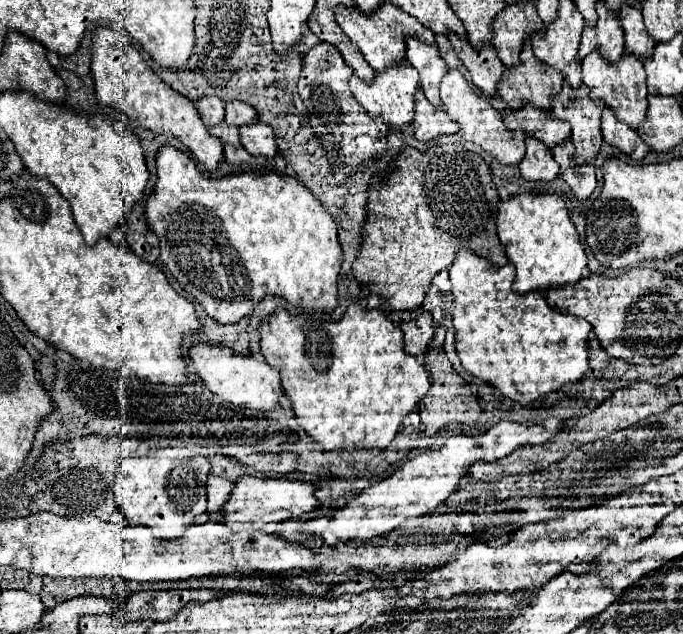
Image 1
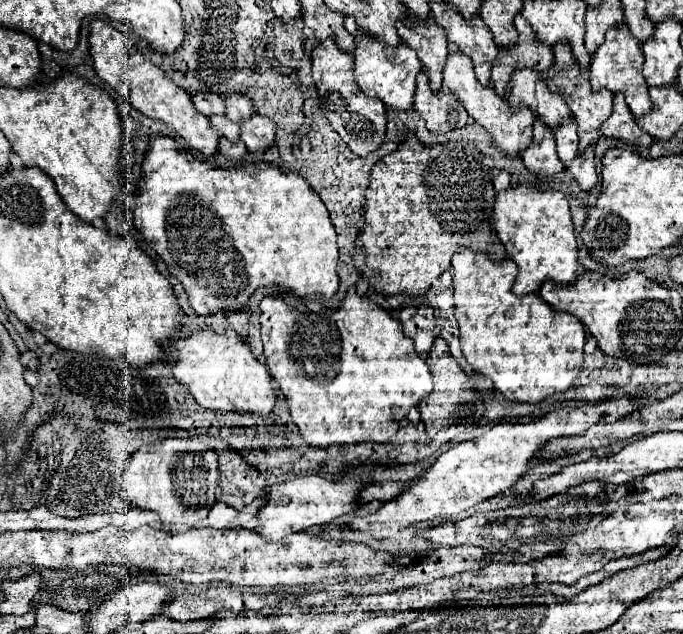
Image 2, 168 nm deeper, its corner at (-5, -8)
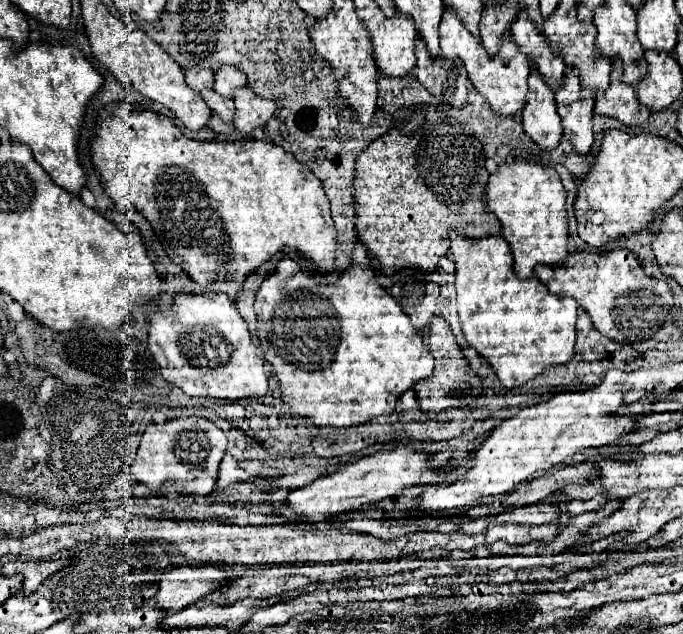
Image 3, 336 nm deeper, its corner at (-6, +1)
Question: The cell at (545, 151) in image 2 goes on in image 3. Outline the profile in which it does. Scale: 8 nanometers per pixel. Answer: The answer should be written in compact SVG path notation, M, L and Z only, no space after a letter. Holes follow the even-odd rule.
M530 72L528 98L522 114L524 132L544 150L554 150L562 140L562 122L556 112L552 90L538 72Z

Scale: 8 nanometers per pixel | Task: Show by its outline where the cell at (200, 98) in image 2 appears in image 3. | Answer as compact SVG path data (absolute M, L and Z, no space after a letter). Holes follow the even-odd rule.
M188 68L188 70L186 70L186 84L188 84L194 92L214 90L214 72L212 72L212 70Z

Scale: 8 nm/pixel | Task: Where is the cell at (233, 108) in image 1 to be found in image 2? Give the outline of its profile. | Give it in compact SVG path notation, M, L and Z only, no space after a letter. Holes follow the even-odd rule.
M241 93L225 95L225 115L231 121L243 121L243 119L251 117L253 113L255 113L253 103L247 95L241 95Z

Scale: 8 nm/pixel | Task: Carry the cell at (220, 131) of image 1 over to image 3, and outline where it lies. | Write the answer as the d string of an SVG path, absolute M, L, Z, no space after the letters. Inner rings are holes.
M214 90L210 92L204 92L202 98L206 100L206 104L210 106L212 112L216 112L224 122L232 122L234 120L234 102L228 100L228 98L222 98L220 94L216 94Z

